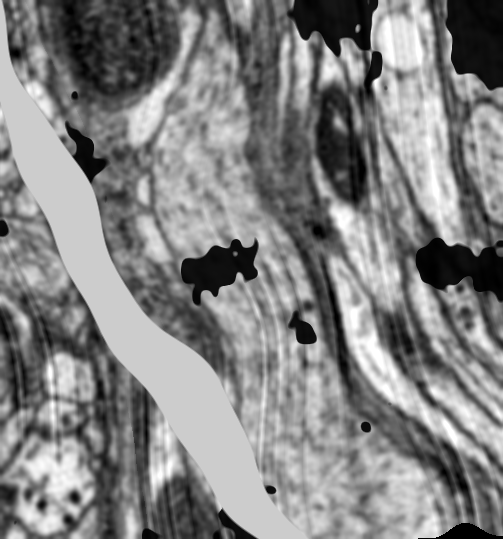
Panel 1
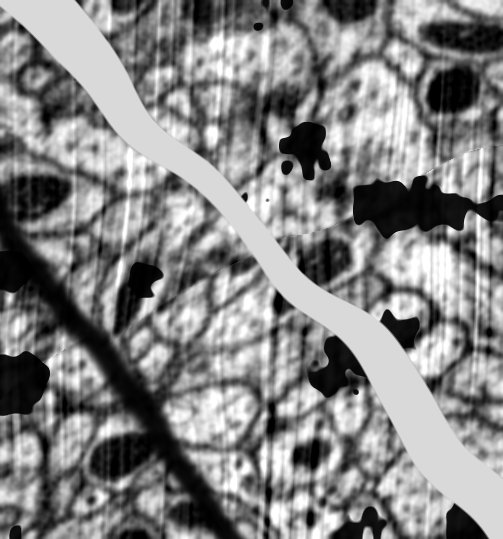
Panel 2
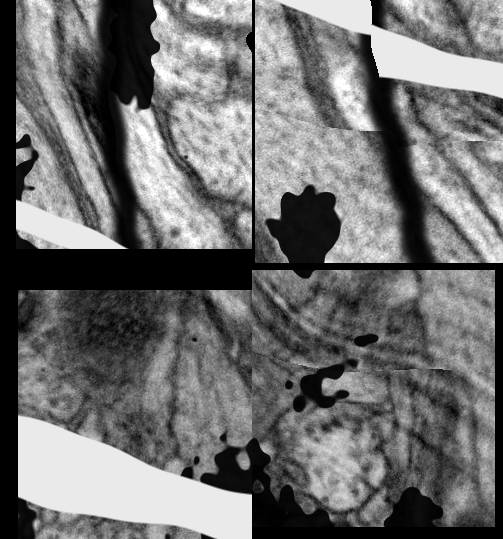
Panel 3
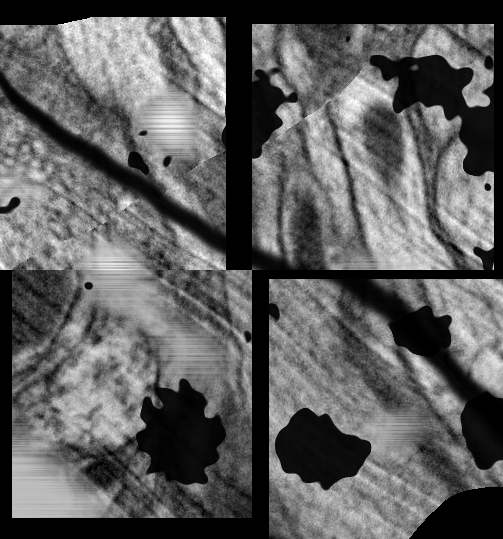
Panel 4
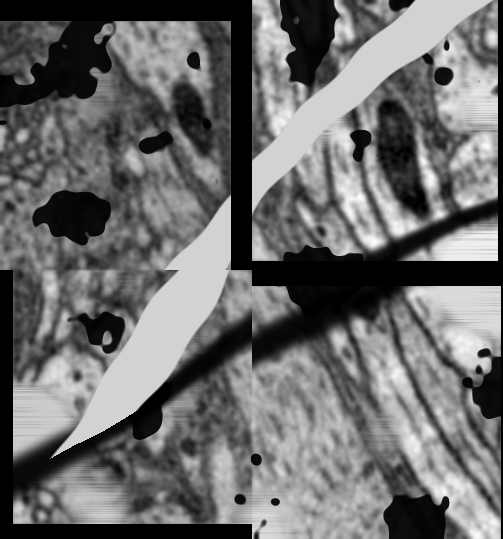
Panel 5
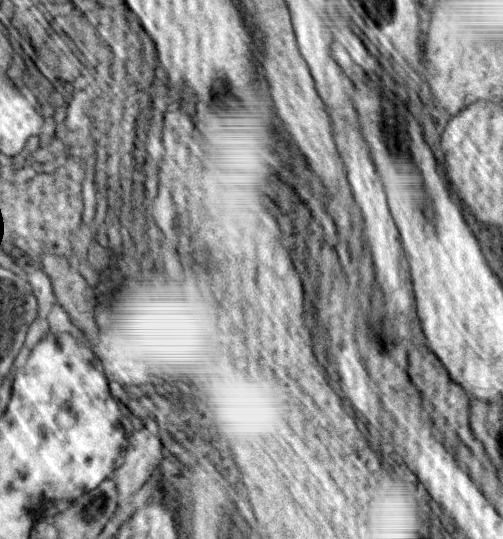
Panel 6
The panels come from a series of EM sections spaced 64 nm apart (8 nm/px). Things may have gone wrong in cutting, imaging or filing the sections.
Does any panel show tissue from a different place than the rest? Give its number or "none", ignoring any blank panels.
2

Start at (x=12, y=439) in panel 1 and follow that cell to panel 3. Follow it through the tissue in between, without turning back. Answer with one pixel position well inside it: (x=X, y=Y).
(x=289, y=418)

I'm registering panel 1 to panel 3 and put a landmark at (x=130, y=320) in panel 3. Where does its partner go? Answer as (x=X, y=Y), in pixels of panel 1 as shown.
(x=133, y=37)

